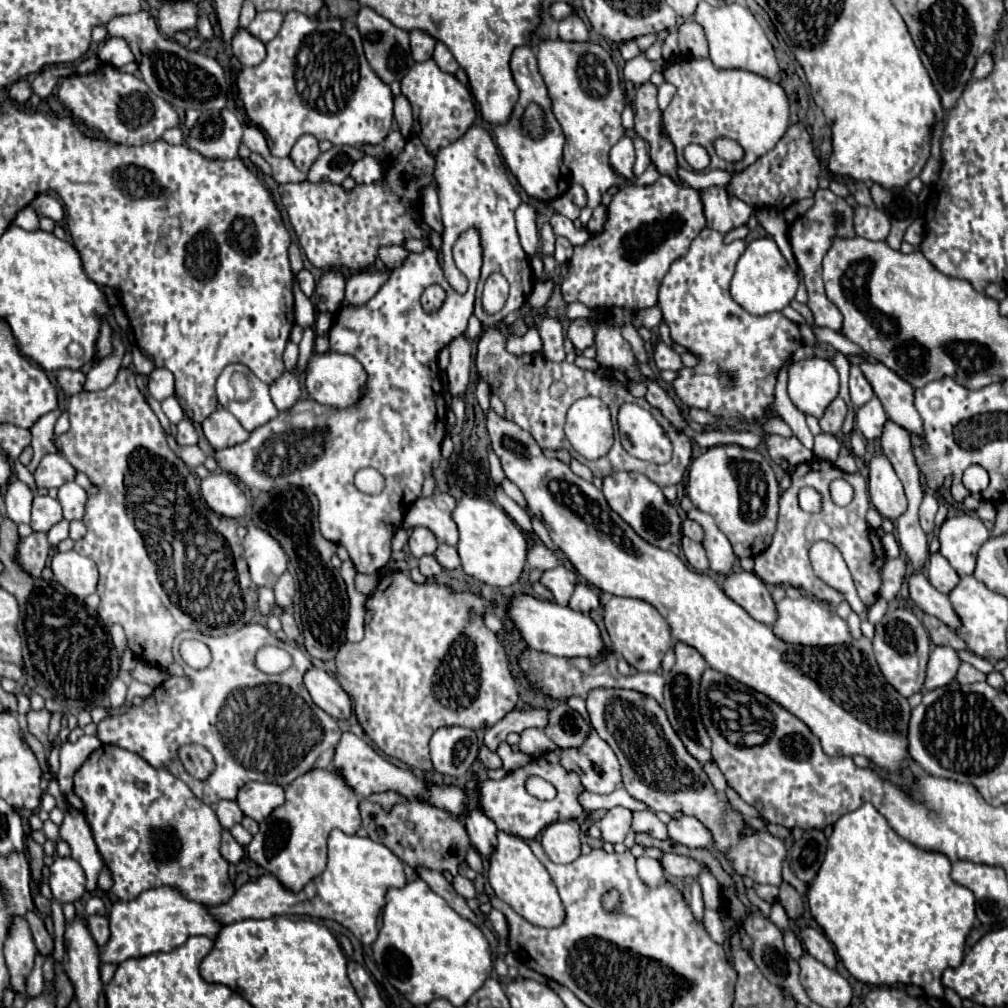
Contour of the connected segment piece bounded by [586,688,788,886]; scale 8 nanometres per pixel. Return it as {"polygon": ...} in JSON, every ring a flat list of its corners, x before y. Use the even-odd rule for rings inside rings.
{"polygon":[[592,688,586,696,586,710,596,734,606,740,618,756,622,784,636,800,648,804,654,812,664,810,674,814,680,810,682,814,698,818,712,830,716,848,730,860,738,876,748,876,758,884,782,884,782,864,788,856,786,844,770,832,754,832,744,826,742,814,726,808,726,802,720,802,720,798,712,794,702,764,688,754,660,704,636,690],[740,832,744,832,744,838,738,836]]}

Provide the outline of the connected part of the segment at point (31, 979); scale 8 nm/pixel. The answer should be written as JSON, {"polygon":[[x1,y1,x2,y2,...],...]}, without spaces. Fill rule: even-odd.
{"polygon":[[37,954,32,972,26,979,26,998,31,996,38,996,43,991,44,978,42,967,44,961,45,957,41,954]]}

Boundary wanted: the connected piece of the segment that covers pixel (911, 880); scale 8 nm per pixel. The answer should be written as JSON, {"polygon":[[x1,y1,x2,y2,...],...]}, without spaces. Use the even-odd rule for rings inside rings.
{"polygon":[[862,804,834,824,826,858,810,884,808,904,814,920,856,980,874,986,914,984,940,1000,944,998,940,976,946,968,962,964,966,936,976,918,974,894,950,878,950,860,944,854,920,850,898,836,872,804]]}

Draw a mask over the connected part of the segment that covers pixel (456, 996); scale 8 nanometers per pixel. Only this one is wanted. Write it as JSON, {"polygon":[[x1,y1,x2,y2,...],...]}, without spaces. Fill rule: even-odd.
{"polygon":[[424,880,408,882,404,888,392,888,386,894,386,908,380,934,372,944,372,958,378,968,384,968,388,982,414,1006,428,1004,438,998,446,998,452,1006,464,1006,470,996,488,980,492,974,492,948,484,932,470,920,456,914,444,898,434,894]]}

